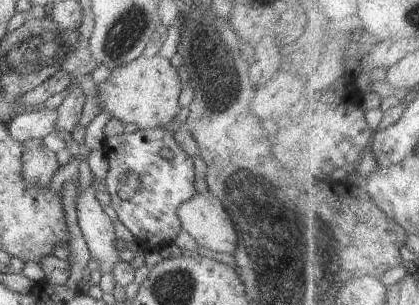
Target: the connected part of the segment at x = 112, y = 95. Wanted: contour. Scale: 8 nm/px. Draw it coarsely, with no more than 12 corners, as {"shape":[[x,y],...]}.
{"shape":[[142,54],[97,86],[101,112],[153,129],[179,113],[179,70]]}

